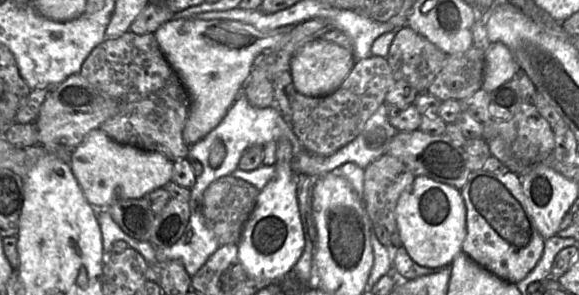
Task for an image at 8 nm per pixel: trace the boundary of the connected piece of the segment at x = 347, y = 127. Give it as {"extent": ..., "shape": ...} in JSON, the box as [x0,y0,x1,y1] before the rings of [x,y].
{"extent":[289,55,394,156],"shape":[[[372,55],[355,59],[350,72],[335,91],[324,96],[309,96],[295,91],[289,125],[308,152],[330,156],[363,132],[368,119],[385,104],[386,95],[394,83],[387,58]]]}

